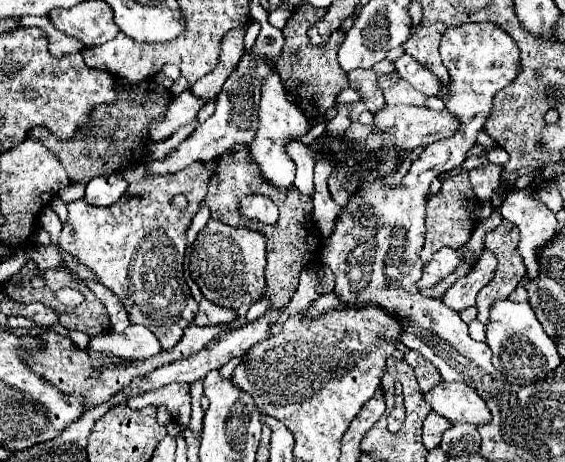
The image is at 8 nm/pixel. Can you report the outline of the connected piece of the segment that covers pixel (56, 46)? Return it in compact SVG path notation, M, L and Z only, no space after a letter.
M24 16L24 18L20 18L20 26L38 26L38 28L42 28L42 32L46 32L46 38L48 38L48 50L54 58L64 58L64 56L76 54L84 46L74 36L66 36L58 28L54 28L54 24L48 18Z

